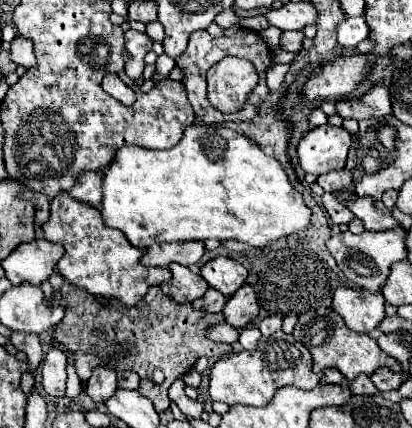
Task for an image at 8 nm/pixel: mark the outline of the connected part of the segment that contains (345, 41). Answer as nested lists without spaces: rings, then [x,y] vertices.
[[[363,16],[347,18],[337,28],[337,42],[343,48],[357,48],[357,44],[365,38],[369,38],[369,26]]]

